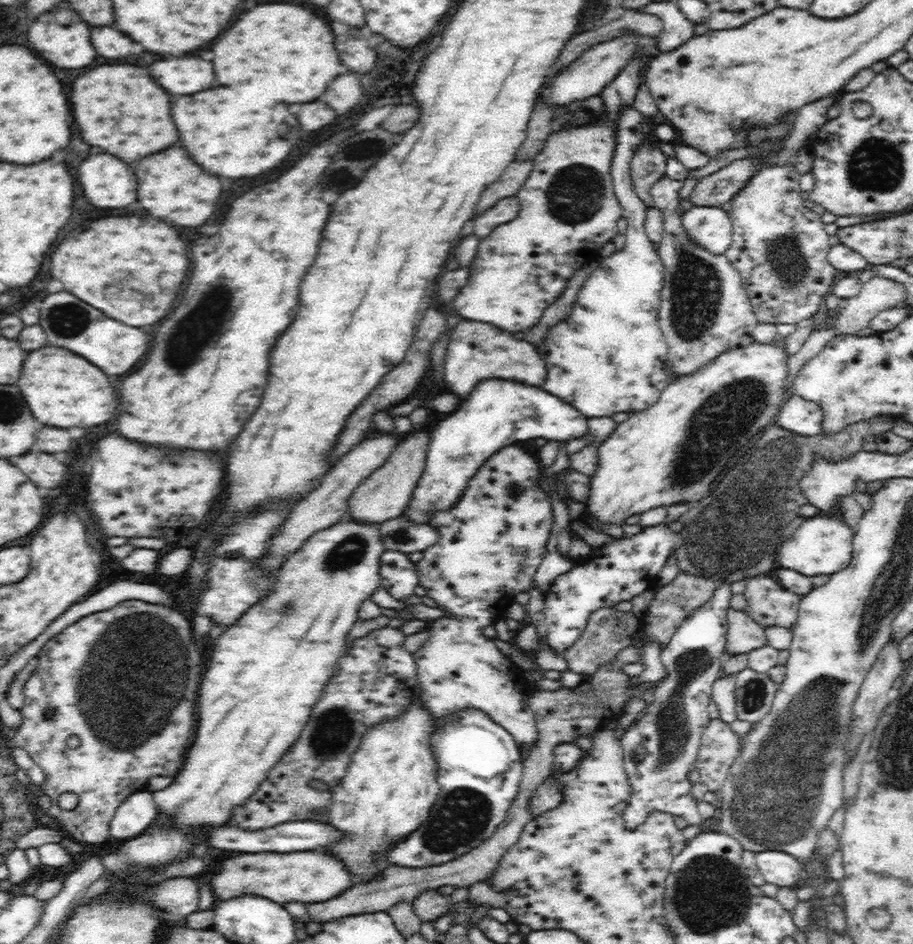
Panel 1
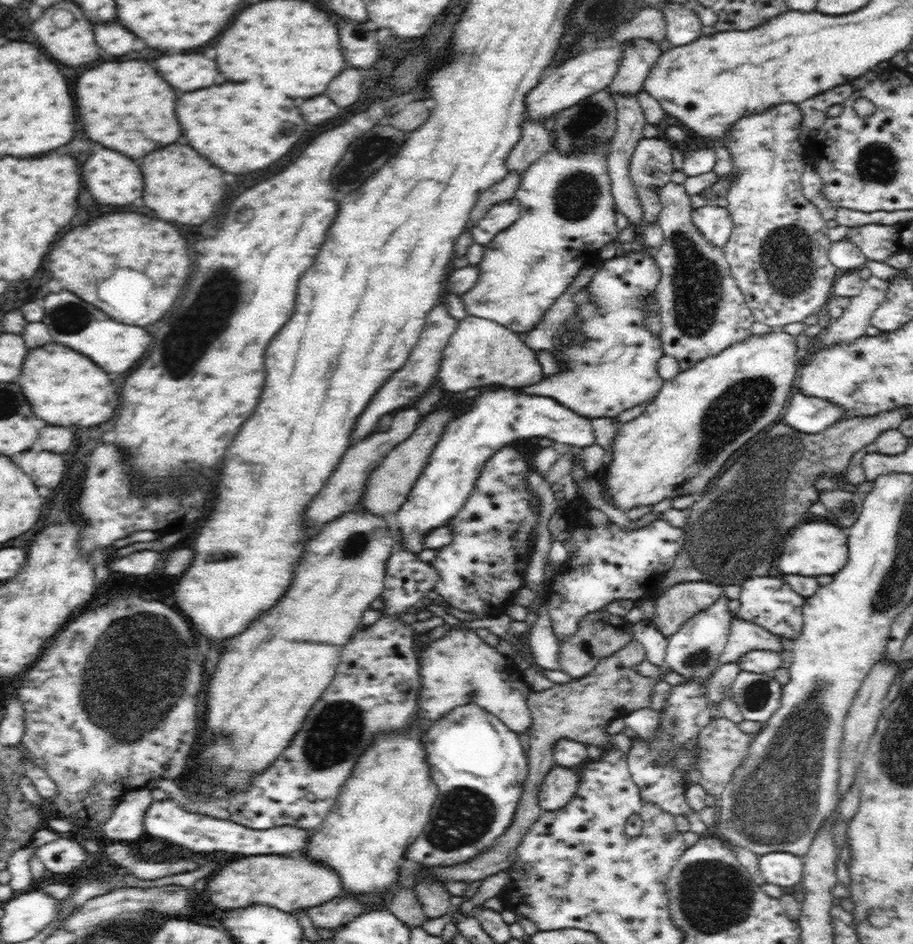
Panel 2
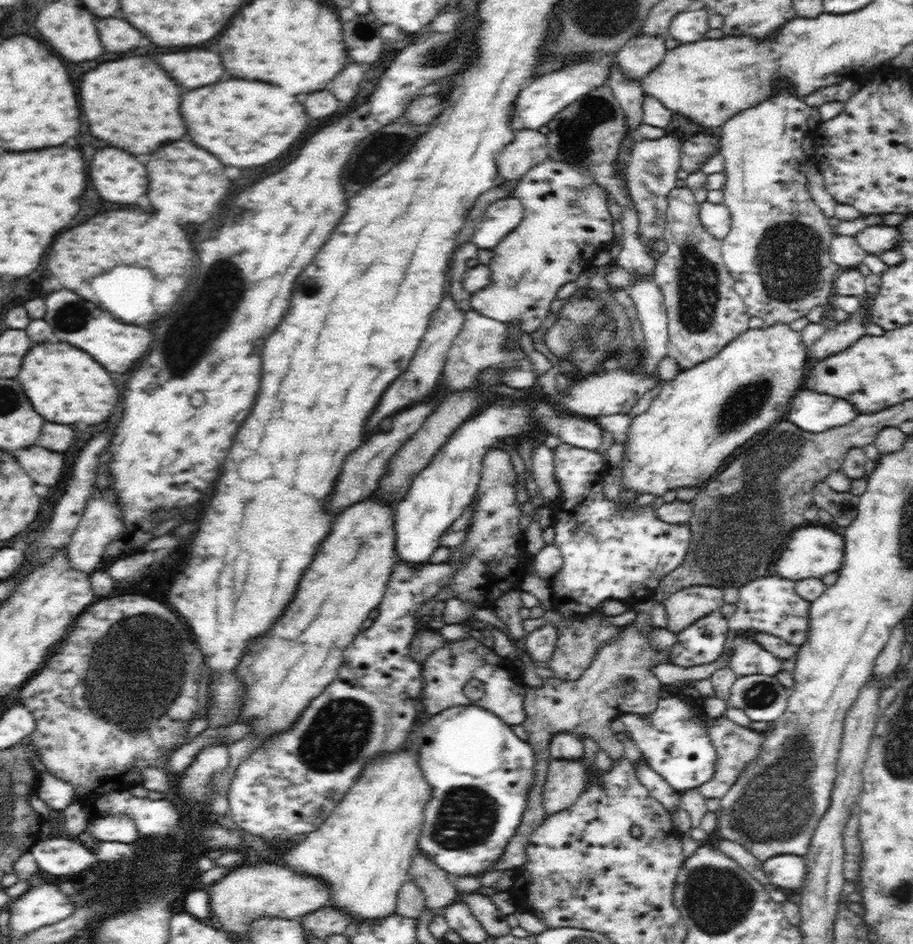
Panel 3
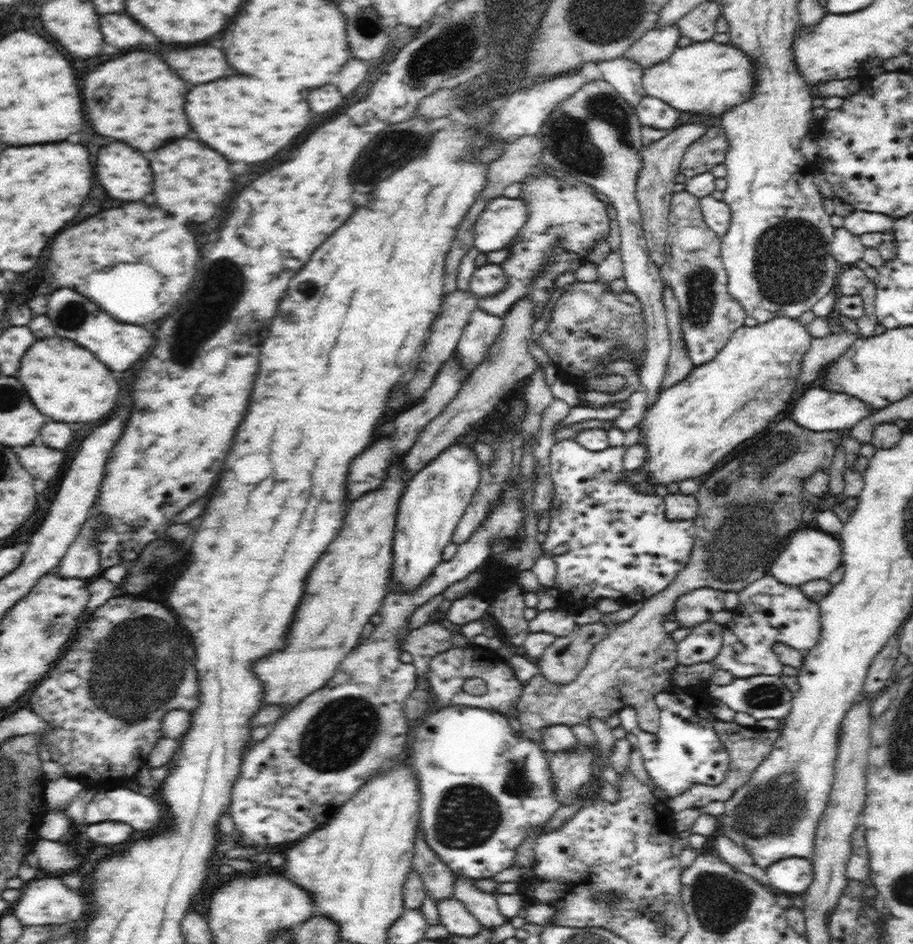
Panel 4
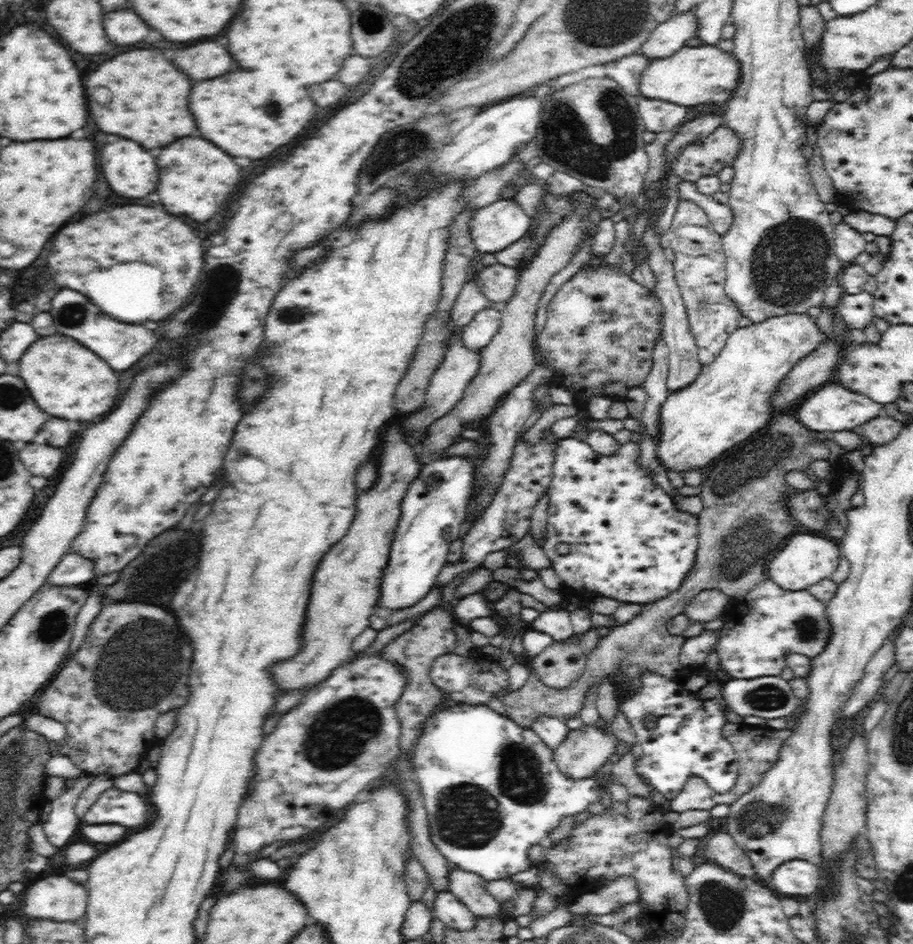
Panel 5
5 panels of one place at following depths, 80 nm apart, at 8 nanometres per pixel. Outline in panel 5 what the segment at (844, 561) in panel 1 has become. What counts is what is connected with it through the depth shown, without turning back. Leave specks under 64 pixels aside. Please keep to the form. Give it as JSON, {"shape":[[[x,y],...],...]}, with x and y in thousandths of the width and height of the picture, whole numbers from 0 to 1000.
{"shape":[[[872,566],[865,574],[847,588],[841,596],[840,612],[846,613],[859,625],[884,625],[903,613],[909,613],[917,603],[921,583],[900,566]]]}

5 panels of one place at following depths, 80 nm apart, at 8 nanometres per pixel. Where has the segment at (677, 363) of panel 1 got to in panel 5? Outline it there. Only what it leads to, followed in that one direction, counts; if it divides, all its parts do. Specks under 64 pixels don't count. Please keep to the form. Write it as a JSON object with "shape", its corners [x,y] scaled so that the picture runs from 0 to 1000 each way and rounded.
{"shape":[[[745,212],[733,245],[727,248],[728,258],[738,266],[738,291],[747,310],[756,351],[762,361],[766,382],[778,386],[791,373],[797,357],[808,349],[811,328],[794,311],[794,270],[790,248],[786,248],[774,227],[762,215]]]}

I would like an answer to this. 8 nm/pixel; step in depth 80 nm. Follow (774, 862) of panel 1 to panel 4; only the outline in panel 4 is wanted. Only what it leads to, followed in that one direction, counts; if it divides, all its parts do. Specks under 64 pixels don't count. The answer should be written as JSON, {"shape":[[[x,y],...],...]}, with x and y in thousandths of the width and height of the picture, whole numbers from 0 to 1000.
{"shape":[[[861,909],[838,922],[841,934],[857,945],[881,945],[892,929],[892,921],[885,910]]]}

